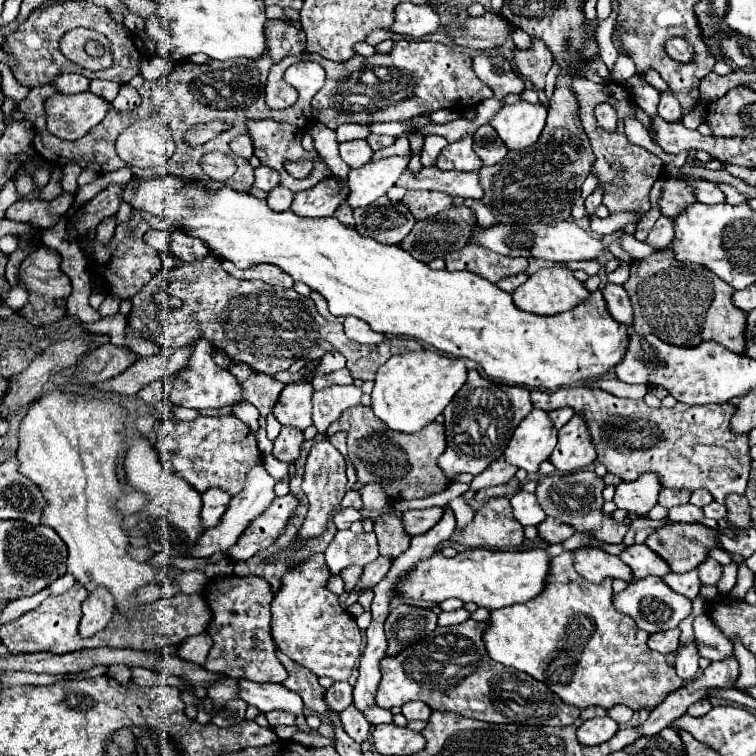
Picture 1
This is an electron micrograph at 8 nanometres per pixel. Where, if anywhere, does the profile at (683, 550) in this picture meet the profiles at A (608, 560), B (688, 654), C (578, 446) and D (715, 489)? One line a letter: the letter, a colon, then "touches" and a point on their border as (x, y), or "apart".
A: apart
B: apart
C: apart
D: apart

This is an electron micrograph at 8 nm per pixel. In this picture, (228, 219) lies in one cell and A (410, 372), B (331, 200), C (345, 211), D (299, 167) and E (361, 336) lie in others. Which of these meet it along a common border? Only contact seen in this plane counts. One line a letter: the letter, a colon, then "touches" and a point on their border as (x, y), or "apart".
A: touches (447, 354)
B: touches (308, 217)
C: touches (343, 222)
D: apart
E: touches (367, 323)

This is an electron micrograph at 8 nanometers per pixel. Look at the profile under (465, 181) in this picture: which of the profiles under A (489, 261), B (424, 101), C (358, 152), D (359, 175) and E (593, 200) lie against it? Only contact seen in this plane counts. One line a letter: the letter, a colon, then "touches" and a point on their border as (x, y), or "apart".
A: apart
B: apart
C: apart
D: touches (400, 175)
E: apart

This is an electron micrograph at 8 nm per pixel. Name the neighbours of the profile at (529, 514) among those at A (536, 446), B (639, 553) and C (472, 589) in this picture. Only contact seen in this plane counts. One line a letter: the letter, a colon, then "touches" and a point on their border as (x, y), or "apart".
A: apart
B: apart
C: apart

